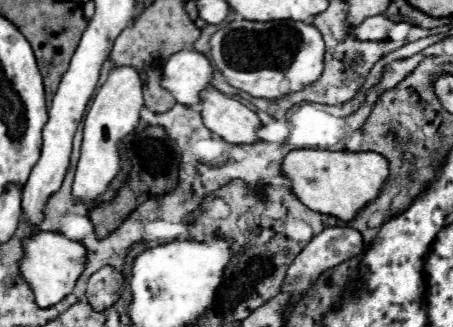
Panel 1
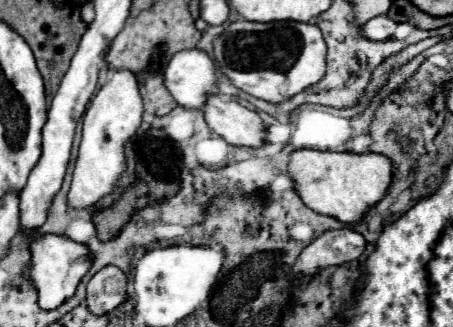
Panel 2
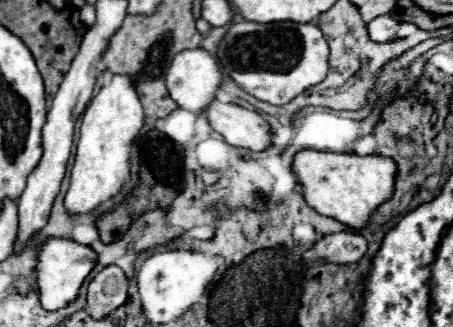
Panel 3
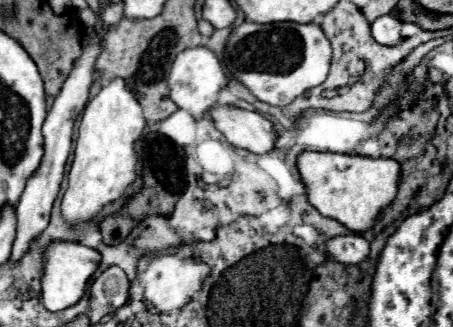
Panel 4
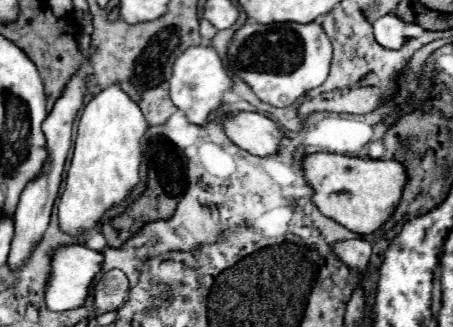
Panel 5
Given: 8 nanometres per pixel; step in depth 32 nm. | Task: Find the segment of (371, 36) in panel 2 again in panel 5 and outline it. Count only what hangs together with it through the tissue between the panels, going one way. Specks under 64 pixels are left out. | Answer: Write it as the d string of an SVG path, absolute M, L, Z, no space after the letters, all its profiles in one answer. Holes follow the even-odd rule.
M386 14L374 22L374 38L384 48L400 48L406 42L404 36L406 22L400 20L396 14Z

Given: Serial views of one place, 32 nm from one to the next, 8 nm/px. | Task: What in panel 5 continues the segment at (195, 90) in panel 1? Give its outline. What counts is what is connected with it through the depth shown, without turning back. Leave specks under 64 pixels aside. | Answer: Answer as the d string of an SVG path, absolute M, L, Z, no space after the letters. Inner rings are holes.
M192 46L184 50L172 68L170 76L170 98L174 106L194 122L194 124L204 124L208 120L208 114L222 104L222 94L232 88L232 78L222 66L220 56L216 54L214 48L210 46Z

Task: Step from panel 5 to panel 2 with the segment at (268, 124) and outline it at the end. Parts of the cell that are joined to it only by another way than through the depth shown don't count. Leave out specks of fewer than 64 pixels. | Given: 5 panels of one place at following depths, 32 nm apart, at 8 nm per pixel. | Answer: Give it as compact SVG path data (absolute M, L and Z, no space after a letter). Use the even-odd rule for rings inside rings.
M208 94L202 112L208 128L228 144L258 148L266 142L266 124L254 110L244 108L236 100L222 100L218 94Z

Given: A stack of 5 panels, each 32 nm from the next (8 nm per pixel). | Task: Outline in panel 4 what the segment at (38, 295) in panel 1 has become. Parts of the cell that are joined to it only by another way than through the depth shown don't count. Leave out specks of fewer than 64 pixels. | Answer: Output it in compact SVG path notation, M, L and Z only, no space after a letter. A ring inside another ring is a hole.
M50 242L44 250L44 266L42 266L42 304L46 310L64 310L68 306L74 306L82 294L84 294L84 286L90 280L92 272L96 272L100 264L100 254L94 248L88 248L84 244L78 242Z

